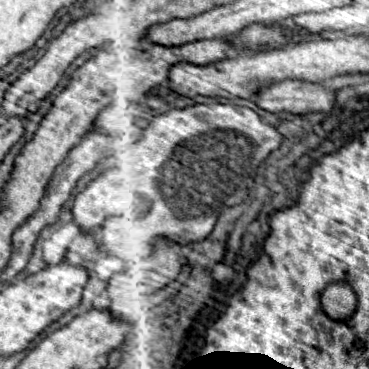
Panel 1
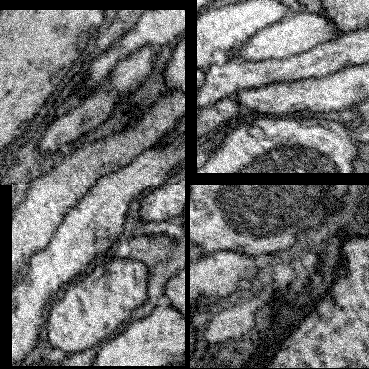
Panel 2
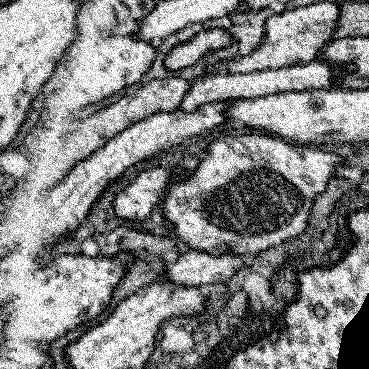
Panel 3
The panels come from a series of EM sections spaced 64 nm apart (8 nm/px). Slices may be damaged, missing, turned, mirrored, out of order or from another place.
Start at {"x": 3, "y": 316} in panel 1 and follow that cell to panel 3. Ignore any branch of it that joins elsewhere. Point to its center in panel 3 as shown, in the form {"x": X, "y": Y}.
{"x": 72, "y": 290}

